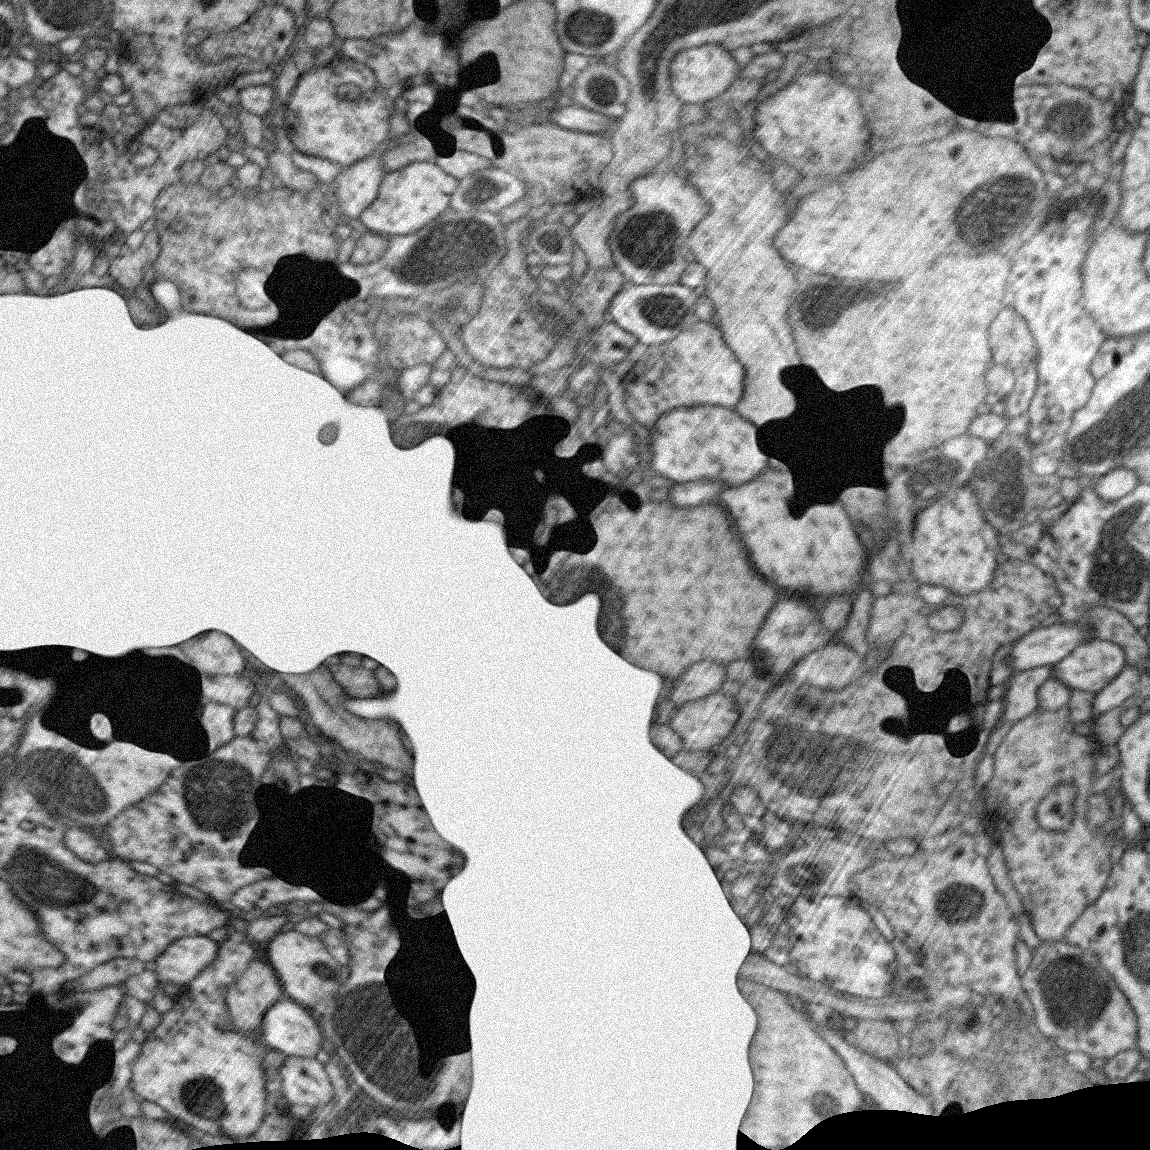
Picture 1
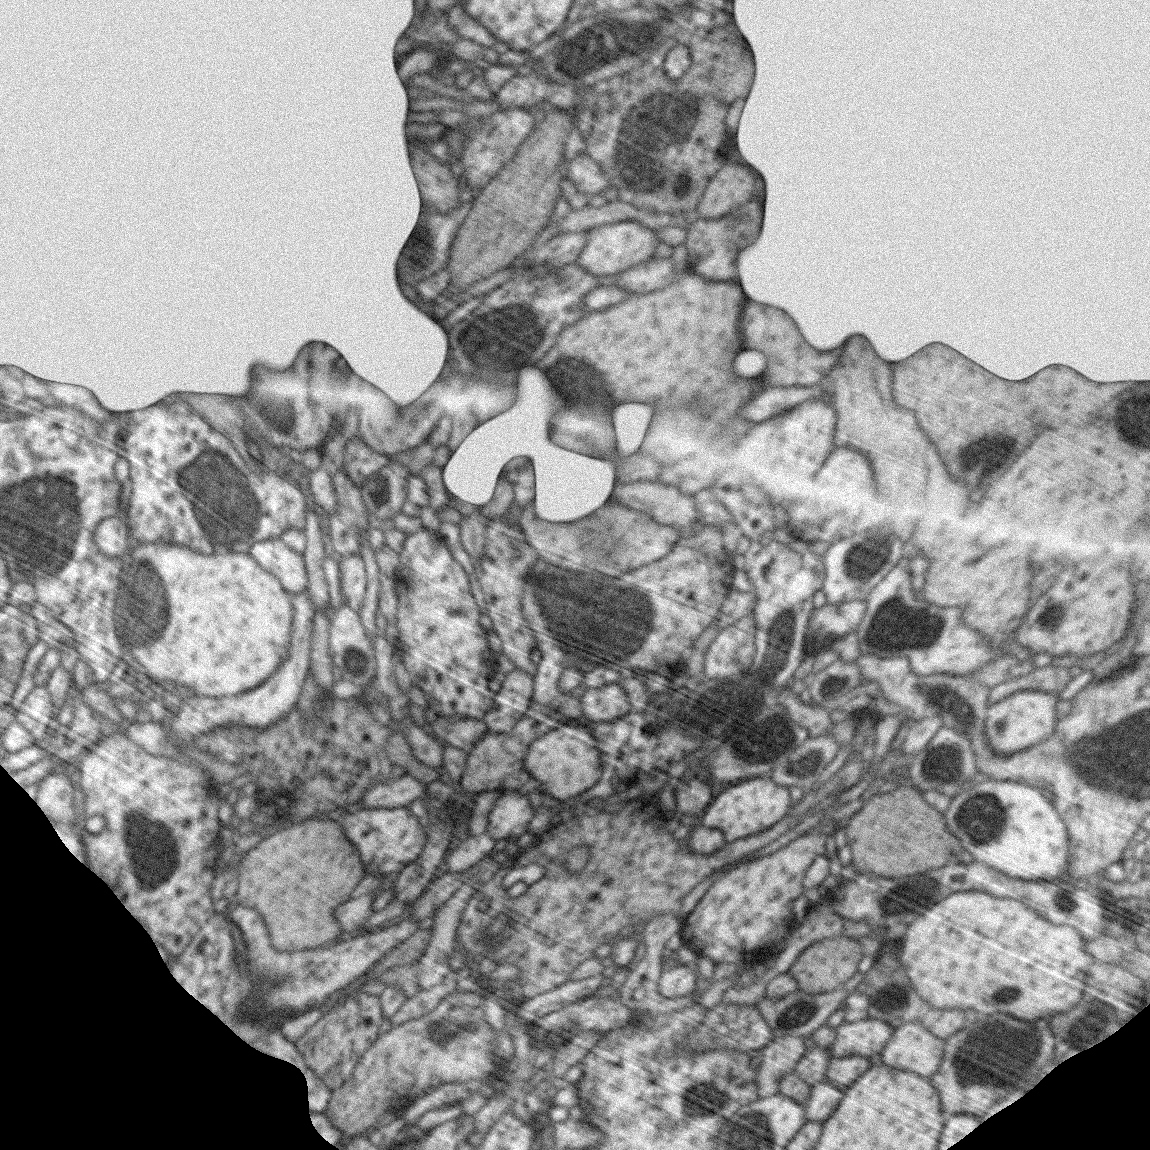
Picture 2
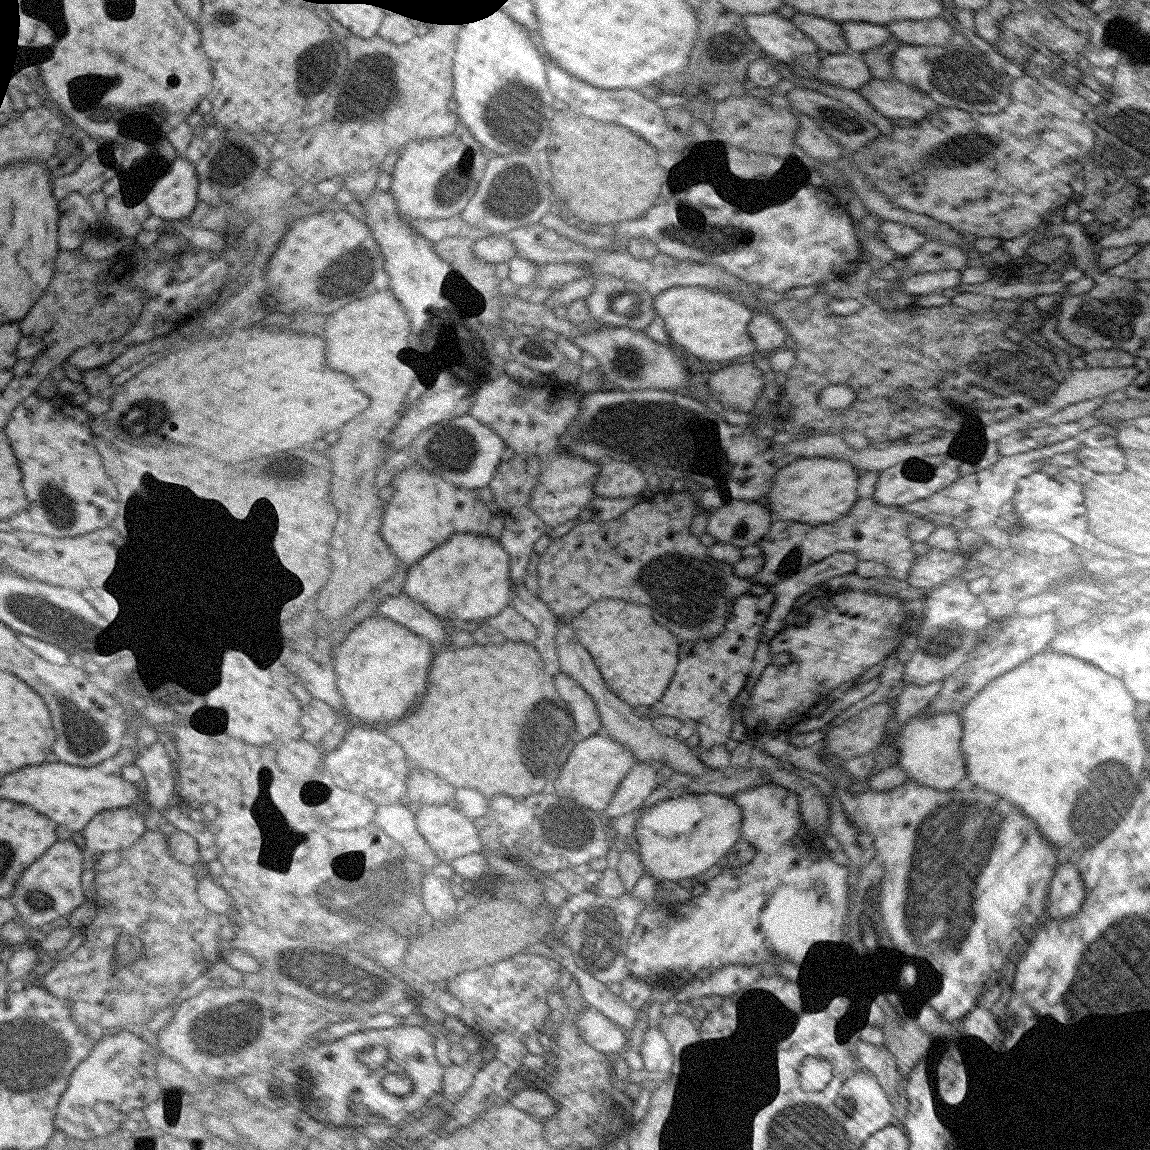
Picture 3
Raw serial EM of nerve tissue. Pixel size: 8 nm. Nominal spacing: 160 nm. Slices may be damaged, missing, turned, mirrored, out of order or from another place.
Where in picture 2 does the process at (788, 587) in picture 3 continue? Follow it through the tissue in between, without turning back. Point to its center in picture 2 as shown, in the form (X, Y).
(509, 704)

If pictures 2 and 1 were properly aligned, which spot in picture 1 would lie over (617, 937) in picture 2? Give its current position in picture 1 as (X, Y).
(250, 184)

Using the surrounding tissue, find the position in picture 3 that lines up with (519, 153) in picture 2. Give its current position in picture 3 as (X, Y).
(486, 960)

